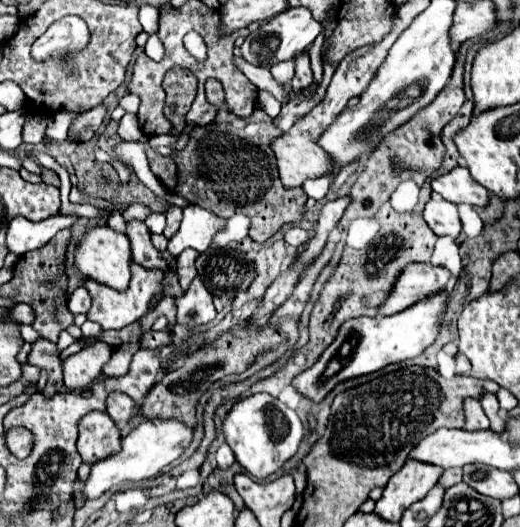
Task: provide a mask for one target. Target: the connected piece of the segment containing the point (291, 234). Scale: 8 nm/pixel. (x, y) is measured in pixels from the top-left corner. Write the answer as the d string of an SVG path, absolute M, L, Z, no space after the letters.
M291 227L283 233L283 237L285 237L285 243L289 243L293 247L299 247L301 243L305 243L309 239L309 231L305 231L301 227Z

